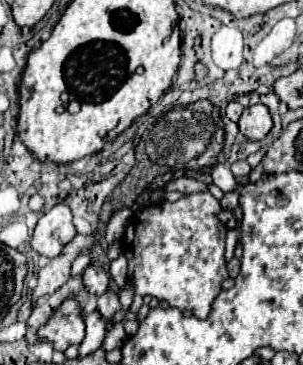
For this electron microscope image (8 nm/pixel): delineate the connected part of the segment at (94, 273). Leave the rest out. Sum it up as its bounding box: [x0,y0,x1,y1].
[83,265,111,297]

